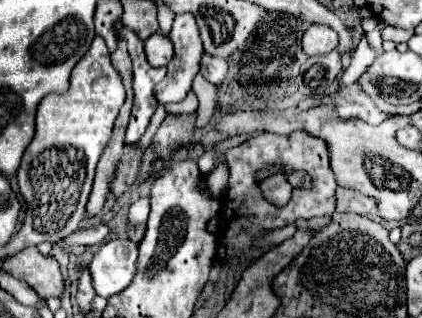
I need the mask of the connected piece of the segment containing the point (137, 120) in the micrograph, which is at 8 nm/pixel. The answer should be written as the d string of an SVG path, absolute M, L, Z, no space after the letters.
M122 27L122 39L128 45L128 53L132 57L134 65L134 107L130 115L130 123L126 129L126 145L134 145L144 135L146 127L150 125L150 119L158 107L158 101L154 97L154 87L166 77L166 69L152 67L146 61L144 55L144 41L138 39L138 35L130 27Z

